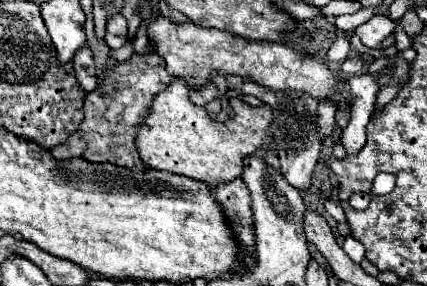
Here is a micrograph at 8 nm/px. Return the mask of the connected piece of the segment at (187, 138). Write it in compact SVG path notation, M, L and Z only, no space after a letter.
M176 78L172 80L172 86L154 98L152 112L136 136L140 158L148 168L188 176L192 180L204 182L214 190L218 184L240 178L244 170L244 158L252 156L256 150L270 148L274 154L278 154L270 132L272 110L268 104L254 108L240 98L230 98L230 106L234 108L236 118L228 118L222 124L212 120L202 106L192 104L188 100L188 92L188 86Z

